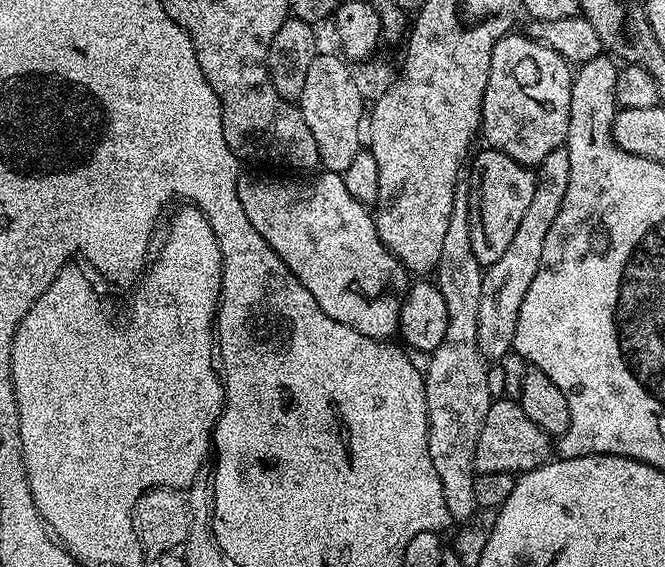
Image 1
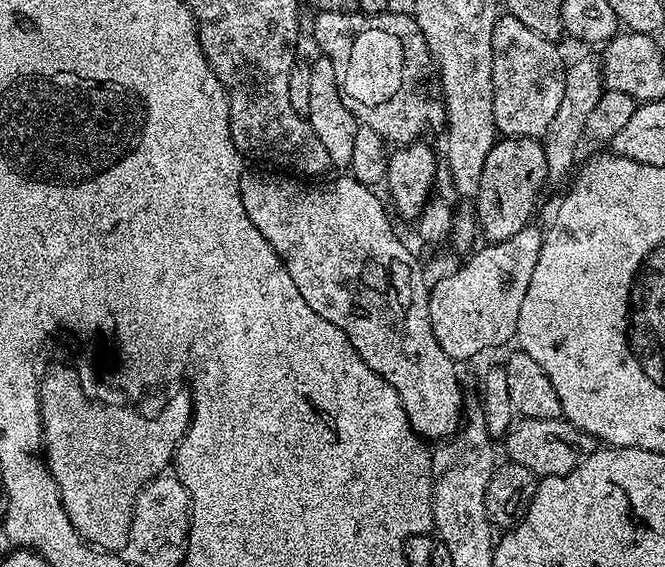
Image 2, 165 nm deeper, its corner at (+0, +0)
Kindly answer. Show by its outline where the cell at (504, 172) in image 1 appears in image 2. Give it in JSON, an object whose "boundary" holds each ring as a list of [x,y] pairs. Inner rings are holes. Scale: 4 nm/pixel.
{"boundary":[[[531,136],[497,139],[490,154],[486,154],[486,166],[482,166],[478,194],[474,197],[474,211],[483,239],[497,244],[514,238],[518,230],[529,227],[531,220],[528,219],[536,208],[536,195],[549,180],[546,150],[539,139]]]}

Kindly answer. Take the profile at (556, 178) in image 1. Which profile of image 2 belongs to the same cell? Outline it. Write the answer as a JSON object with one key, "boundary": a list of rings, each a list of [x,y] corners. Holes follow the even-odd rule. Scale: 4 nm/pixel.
{"boundary":[[[599,59],[580,60],[577,64],[569,63],[567,65],[564,73],[562,102],[558,105],[558,114],[554,114],[554,122],[550,122],[550,126],[542,137],[542,143],[546,150],[546,170],[553,181],[560,180],[563,176],[571,177],[573,175],[574,169],[577,167],[576,151],[580,148],[580,140],[585,139],[586,120],[604,91],[604,74]]]}

